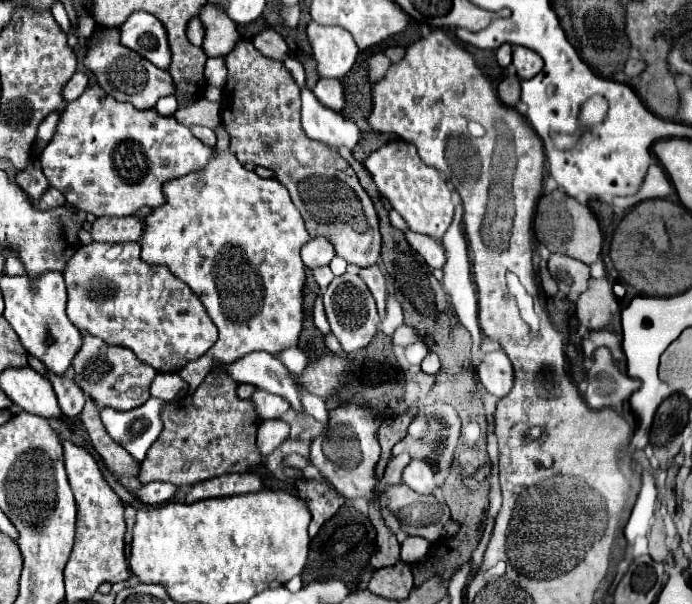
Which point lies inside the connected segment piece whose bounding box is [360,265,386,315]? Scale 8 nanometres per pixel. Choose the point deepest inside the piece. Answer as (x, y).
(373, 277)

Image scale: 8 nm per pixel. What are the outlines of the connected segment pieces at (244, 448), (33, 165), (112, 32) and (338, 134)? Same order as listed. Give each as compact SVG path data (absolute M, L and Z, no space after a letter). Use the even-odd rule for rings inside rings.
M210 371L194 395L170 401L162 413L164 429L154 441L140 465L138 481L166 481L178 487L190 487L214 475L238 471L246 473L262 461L256 447L258 415L252 401L238 399L236 383L220 371Z
M32 157L30 163L28 163L28 167L26 167L22 173L16 175L16 183L18 183L30 197L34 197L34 199L40 199L40 197L44 195L44 191L50 187L50 183L48 183L48 179L44 177L42 167L40 167L40 163L38 163L36 157Z
M104 29L98 37L90 39L90 47L88 47L84 65L86 65L86 69L90 69L96 75L98 85L108 95L112 95L116 101L128 101L136 109L154 109L154 105L160 97L174 93L174 83L170 79L170 73L154 67L148 59L138 55L136 51L126 49L120 43L118 29Z
M294 75L296 83L300 85L302 95L302 127L310 139L322 141L334 151L338 147L348 147L350 151L360 143L362 131L360 127L344 117L342 113L336 113L328 107L324 107L316 95L306 87L304 77Z

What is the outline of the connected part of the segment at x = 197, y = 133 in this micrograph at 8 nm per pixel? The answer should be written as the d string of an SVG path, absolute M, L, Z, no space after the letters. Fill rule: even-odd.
M196 125L196 127L192 127L190 131L192 131L192 133L194 133L194 137L198 137L204 145L208 145L208 147L214 147L214 145L216 145L216 135L214 135L214 131L212 131L212 129Z

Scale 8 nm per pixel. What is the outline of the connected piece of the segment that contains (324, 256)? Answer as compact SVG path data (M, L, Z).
M312 237L308 243L302 245L300 255L306 267L316 269L316 267L328 265L334 259L336 251L334 251L334 245L326 237Z

